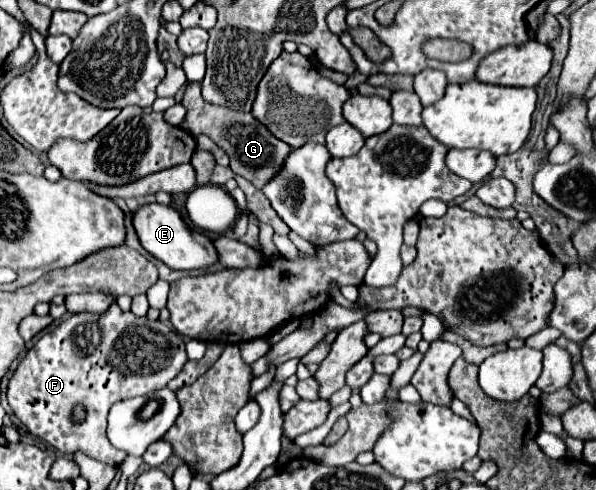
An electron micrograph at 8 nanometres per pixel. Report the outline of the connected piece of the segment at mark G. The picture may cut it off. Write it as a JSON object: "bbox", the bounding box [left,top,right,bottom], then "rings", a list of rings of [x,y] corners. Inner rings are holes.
{"bbox":[179,82,291,188],"rings":[[[199,82],[187,84],[181,104],[187,108],[187,114],[185,114],[185,120],[179,124],[179,128],[183,128],[185,132],[191,132],[193,136],[197,134],[209,136],[231,158],[231,170],[237,176],[243,176],[245,180],[249,180],[255,188],[265,186],[265,182],[269,182],[273,174],[277,174],[277,168],[281,168],[281,164],[285,162],[287,152],[291,152],[291,148],[279,138],[275,138],[257,118],[253,118],[251,112],[231,110],[225,106],[213,106],[205,102],[201,96]]]}

